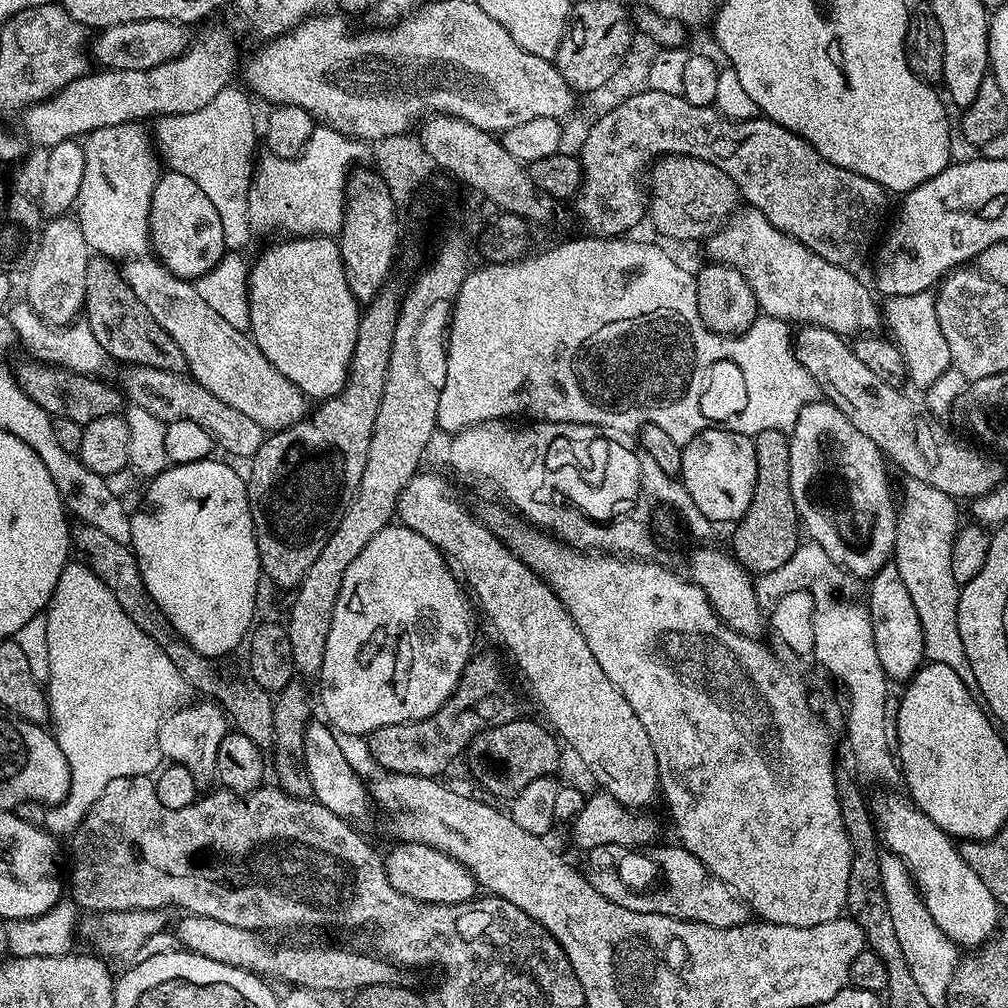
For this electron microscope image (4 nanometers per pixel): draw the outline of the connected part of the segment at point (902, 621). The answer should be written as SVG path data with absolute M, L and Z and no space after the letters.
M894 560L883 564L882 570L875 573L870 584L870 594L866 599L871 630L874 634L874 648L878 653L878 662L891 681L906 682L911 679L925 661L925 642L923 628L918 612L910 598L901 574Z

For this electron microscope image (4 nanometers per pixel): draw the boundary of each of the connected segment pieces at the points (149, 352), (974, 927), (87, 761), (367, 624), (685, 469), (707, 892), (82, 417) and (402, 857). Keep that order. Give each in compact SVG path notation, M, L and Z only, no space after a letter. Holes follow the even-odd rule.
M101 254L93 255L89 259L82 312L94 338L98 338L98 346L102 346L102 350L106 350L113 361L121 360L121 365L124 366L141 364L167 372L185 371L182 350L178 350L172 336L163 332L158 322L154 322L150 310L134 294L124 277L121 265L115 259Z
M896 798L885 804L880 816L877 815L876 824L881 841L893 855L899 857L907 865L917 889L924 899L924 904L930 910L931 917L940 929L954 944L959 947L970 946L976 948L983 945L994 933L999 925L998 906L994 902L995 895L978 878L978 874L970 869L970 866L960 856L959 849L953 839L943 832L936 823L931 822L928 815L910 803L907 799Z
M69 562L65 565L61 572L61 577L58 578L56 589L53 590L52 598L46 607L46 615L48 617L46 640L50 642L49 676L46 679L46 695L50 707L51 723L56 723L56 728L54 727L56 744L66 758L68 775L70 777L64 800L60 804L47 809L47 823L49 825L64 824L67 820L72 820L71 823L77 825L82 823L84 816L90 810L90 806L94 806L94 802L106 790L106 786L110 786L110 782L114 782L116 778L146 776L155 773L161 767L160 726L164 723L166 716L181 707L182 700L180 699L187 692L190 692L190 683L180 673L178 666L174 666L174 662L170 662L170 658L166 658L162 646L158 646L158 642L154 642L154 638L150 638L150 634L146 634L138 626L134 626L134 622L130 619L130 614L126 614L126 610L122 610L122 606L118 606L118 598L114 598L114 594L106 586L106 582L102 582L102 578L98 578L98 574L94 574L94 570L90 570L83 562Z
M387 526L366 542L366 546L356 555L354 562L350 562L350 566L342 578L342 586L338 590L338 602L334 606L334 618L330 622L330 638L326 638L326 654L322 662L318 683L320 683L320 700L324 703L324 712L329 718L327 721L337 730L335 735L338 747L346 756L348 764L357 772L364 772L364 769L373 767L374 764L367 739L363 737L365 734L391 724L408 724L412 720L421 720L427 716L433 716L448 701L449 694L454 691L457 681L460 680L460 671L469 662L470 657L464 652L404 652L404 634L408 634L408 628L414 622L416 598L438 598L438 596L442 596L442 592L448 592L448 596L452 596L454 586L462 586L458 576L448 569L447 563L449 564L449 561L446 559L445 553L441 552L436 545L431 544L426 538L422 538L422 534L403 526Z
M703 428L682 448L682 483L692 500L693 509L708 522L735 522L746 514L746 506L750 506L750 498L754 494L757 470L753 437L742 432L731 432L729 428Z
M662 844L654 846L654 858L660 858L660 863L666 870L668 884L670 884L670 894L680 896L678 906L682 910L682 919L696 920L719 928L729 928L732 925L745 923L750 916L747 905L733 894L732 890L723 883L712 884L710 878L706 878L708 868L701 862L697 856L690 854L689 851L680 844L674 846L663 846ZM686 904L706 904L706 906L686 906ZM708 910L708 916L706 916Z
M26 364L21 372L19 370L18 378L29 396L53 417L65 416L81 425L90 423L94 418L115 416L125 407L125 397L117 387L111 388L110 385L98 381L98 378L89 378L87 375L73 372L47 368L44 364Z
M400 842L395 846L397 848L389 850L388 857L386 855L383 857L382 863L390 886L404 896L421 904L452 906L457 900L460 906L464 906L477 895L478 884L472 873L444 852L439 852L437 848L425 844Z

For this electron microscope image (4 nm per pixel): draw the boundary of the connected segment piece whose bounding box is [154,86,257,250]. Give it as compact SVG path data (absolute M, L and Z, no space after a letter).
M224 86L214 98L193 112L178 112L155 121L154 144L159 159L171 171L186 174L186 178L214 202L218 218L222 218L222 238L228 250L244 250L248 239L254 236L248 223L248 191L257 155L256 120L248 100L247 91Z

